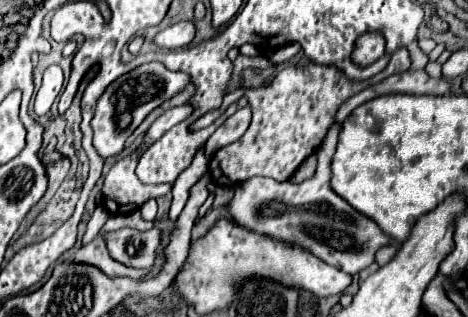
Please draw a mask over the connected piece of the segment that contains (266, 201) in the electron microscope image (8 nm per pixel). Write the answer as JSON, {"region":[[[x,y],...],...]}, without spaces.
{"region":[[[333,124],[319,146],[321,162],[317,166],[317,174],[303,184],[277,182],[273,178],[251,178],[243,184],[235,186],[235,196],[229,204],[231,216],[241,224],[259,234],[277,238],[281,242],[291,242],[295,246],[305,248],[319,260],[347,272],[357,274],[375,260],[375,252],[393,240],[379,230],[379,226],[351,208],[343,198],[331,192],[331,158],[335,154],[339,136],[339,124]]]}

